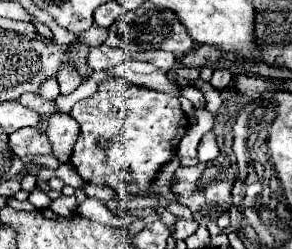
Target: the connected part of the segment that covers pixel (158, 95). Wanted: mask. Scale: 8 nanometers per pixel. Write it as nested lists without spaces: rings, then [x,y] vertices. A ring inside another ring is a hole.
[[[125,78],[103,80],[93,96],[79,100],[71,108],[71,116],[81,126],[71,164],[85,182],[109,186],[117,194],[115,198],[121,200],[123,210],[167,206],[167,200],[149,196],[147,186],[153,184],[157,172],[175,154],[175,146],[179,146],[189,128],[189,118],[175,96],[130,85],[133,84]],[[101,140],[107,142],[105,148],[99,146]],[[129,194],[135,194],[135,198],[129,198]]]

